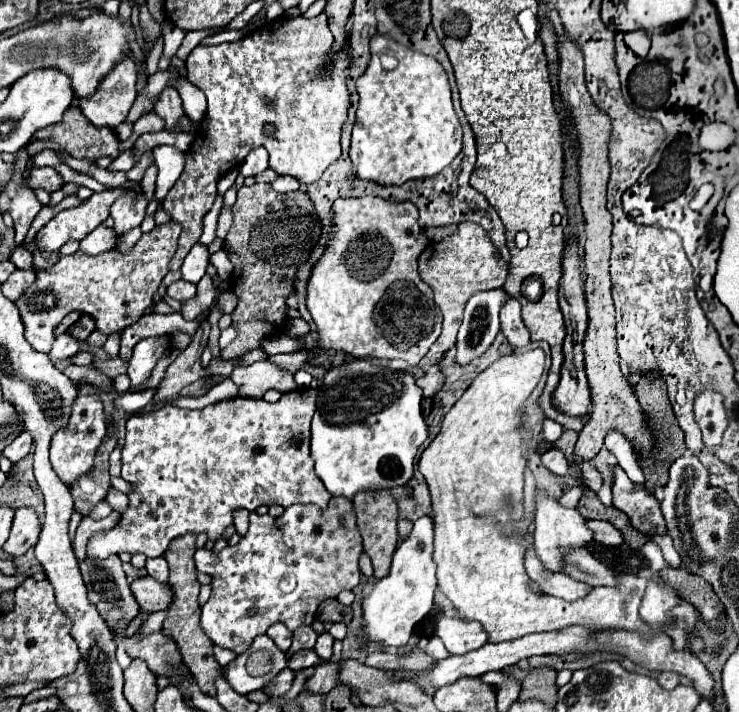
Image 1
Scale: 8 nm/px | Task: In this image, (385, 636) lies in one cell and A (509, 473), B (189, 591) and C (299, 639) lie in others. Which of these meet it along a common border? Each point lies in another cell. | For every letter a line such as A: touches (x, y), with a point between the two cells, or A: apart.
A: touches (432, 546)
B: apart
C: apart

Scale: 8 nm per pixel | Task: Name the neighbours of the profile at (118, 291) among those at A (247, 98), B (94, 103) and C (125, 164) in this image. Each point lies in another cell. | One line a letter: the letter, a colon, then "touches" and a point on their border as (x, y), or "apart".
A: touches (177, 243)
B: apart
C: apart

